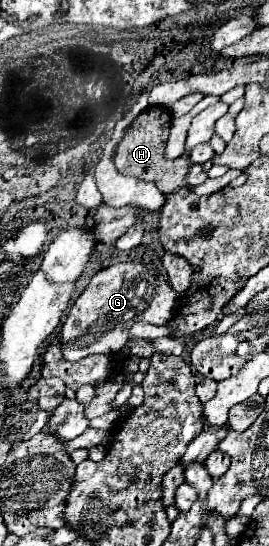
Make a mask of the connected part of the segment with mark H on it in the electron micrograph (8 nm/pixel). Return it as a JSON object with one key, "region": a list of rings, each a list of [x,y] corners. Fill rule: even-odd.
{"region":[[[167,107],[145,109],[129,127],[129,131],[123,137],[123,141],[119,143],[117,155],[115,155],[115,165],[123,175],[133,175],[133,177],[143,177],[145,181],[153,181],[153,183],[157,183],[157,189],[165,195],[175,193],[179,187],[185,185],[185,177],[191,167],[191,161],[187,155],[173,159],[173,161],[163,157],[169,129],[171,129],[171,111]]]}

